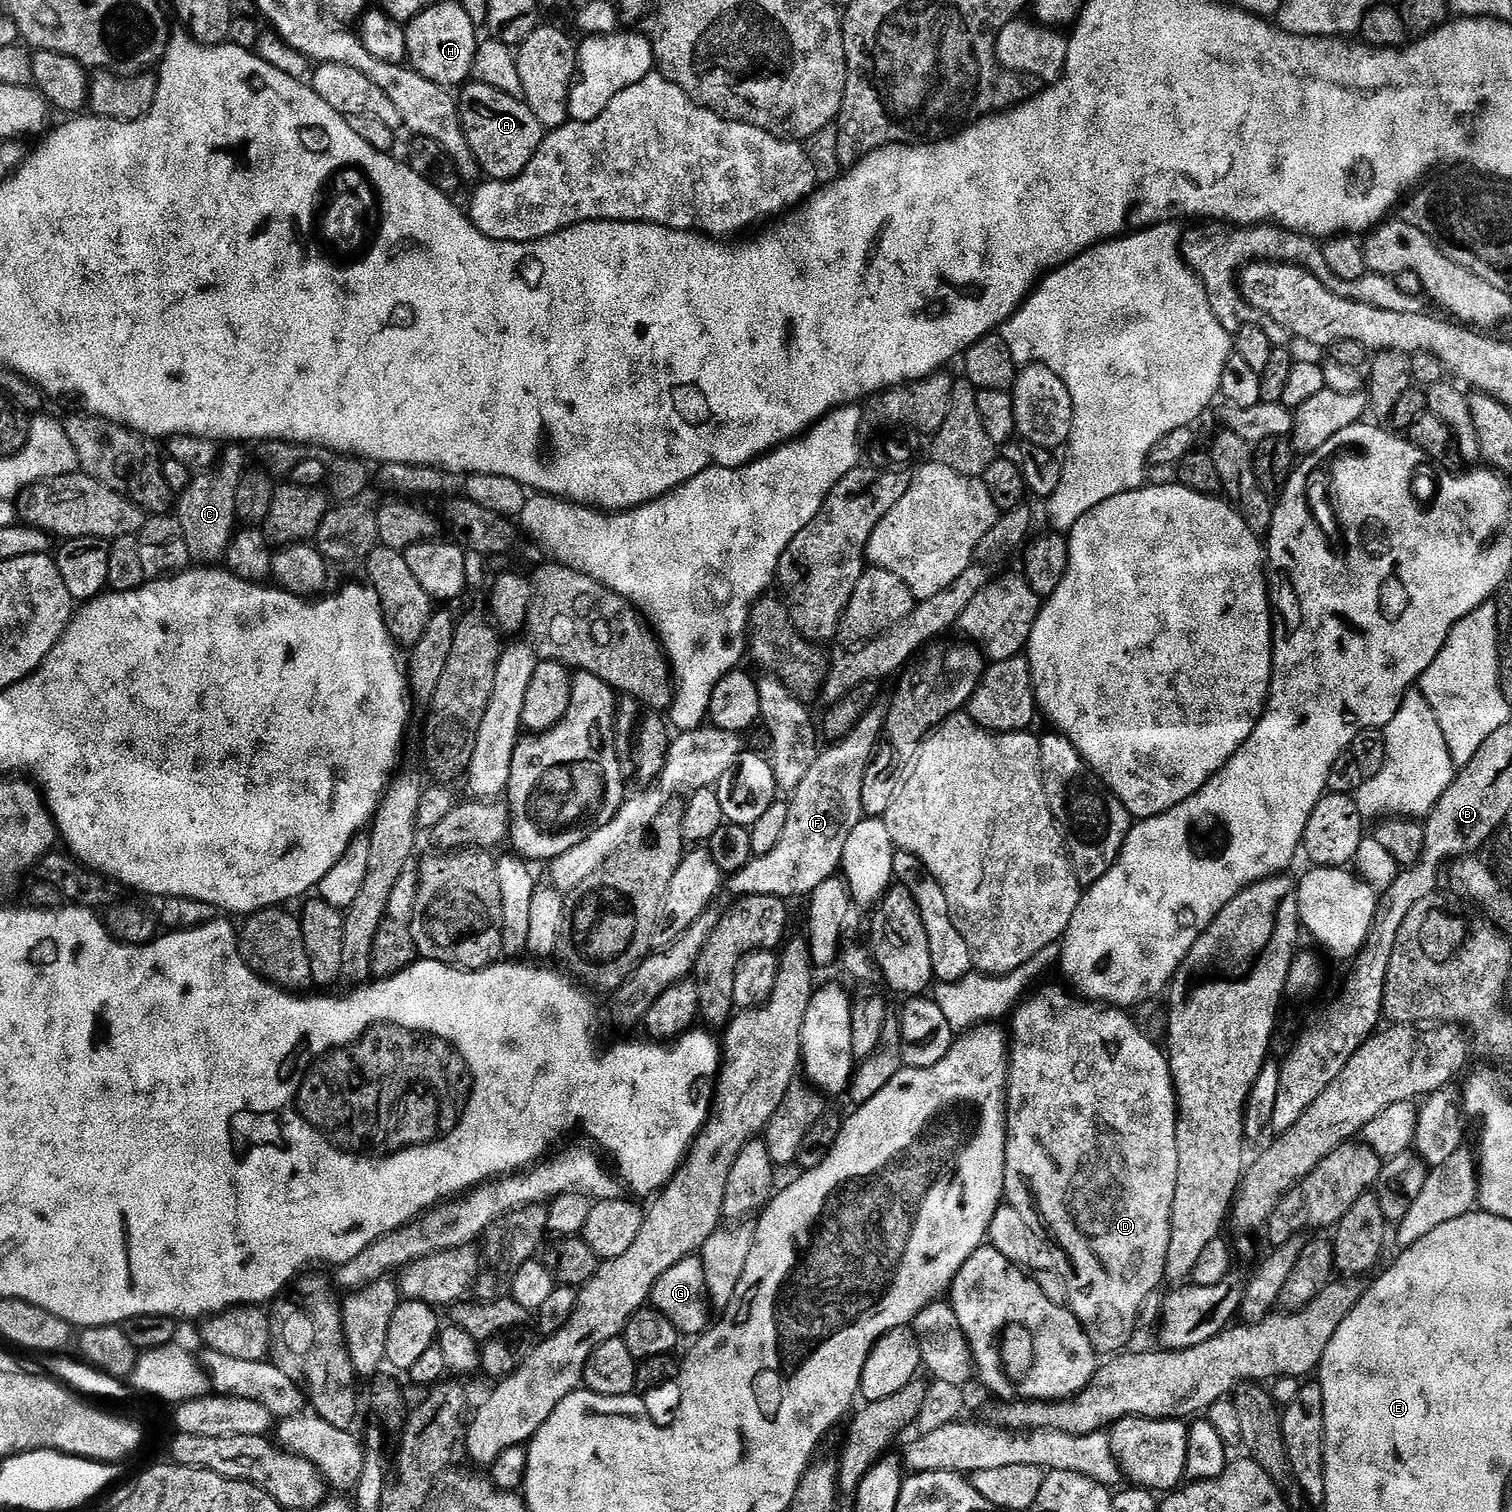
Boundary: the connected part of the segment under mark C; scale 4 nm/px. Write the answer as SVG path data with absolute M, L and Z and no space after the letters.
M243 445L225 447L218 470L197 475L185 492L179 493L174 516L179 520L191 559L200 566L216 566L228 555L228 546L238 528L234 494L246 471Z

